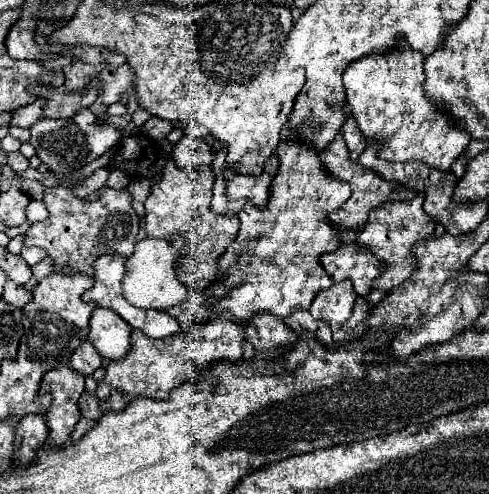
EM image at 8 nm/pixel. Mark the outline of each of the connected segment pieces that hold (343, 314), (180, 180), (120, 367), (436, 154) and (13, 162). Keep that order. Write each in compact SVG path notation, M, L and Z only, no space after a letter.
M347 281L333 283L329 289L321 291L313 299L313 303L309 307L309 313L315 319L321 319L321 321L325 321L329 325L331 323L343 325L351 317L355 299L357 299L357 293L353 291L353 287Z
M167 161L163 177L153 185L151 195L145 203L145 231L149 237L167 241L175 233L185 237L187 255L181 257L175 271L191 291L203 291L219 277L217 259L225 253L227 245L237 237L239 231L237 215L227 217L215 215L211 211L213 179L213 169L209 165L203 165L199 169L181 169L173 161Z
M223 319L209 321L205 325L193 327L185 335L173 335L167 339L149 339L141 331L131 335L131 351L123 361L111 361L105 369L105 377L99 381L95 397L105 401L111 397L111 391L117 389L125 397L149 397L149 399L167 399L169 393L181 383L193 383L199 375L209 369L213 363L227 361L237 363L241 359L243 343L243 325L227 323Z
M401 43L389 55L369 55L353 61L343 73L347 105L363 137L379 145L377 155L385 161L421 161L439 171L449 171L451 163L463 155L471 137L457 131L451 119L431 105L423 91L423 55Z
M17 151L17 153L9 153L9 155L7 155L7 165L9 165L13 171L23 173L23 171L29 167L29 161Z

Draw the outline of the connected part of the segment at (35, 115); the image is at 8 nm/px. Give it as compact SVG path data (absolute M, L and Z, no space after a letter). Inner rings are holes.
M37 99L35 103L13 111L9 125L11 127L27 127L29 129L33 123L37 123L43 117L43 103L45 103L43 99Z

